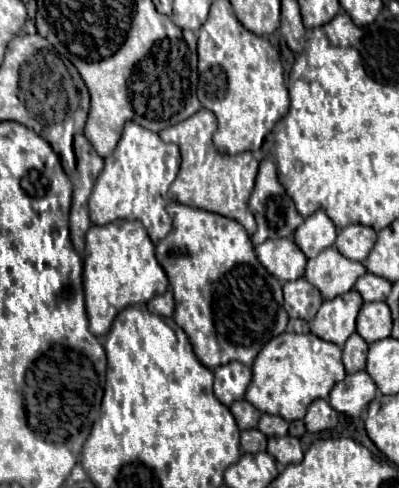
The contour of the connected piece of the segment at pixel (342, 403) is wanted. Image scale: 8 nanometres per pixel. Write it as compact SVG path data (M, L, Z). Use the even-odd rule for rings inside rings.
M366 372L348 374L330 392L330 406L346 416L360 416L376 394L376 384Z

